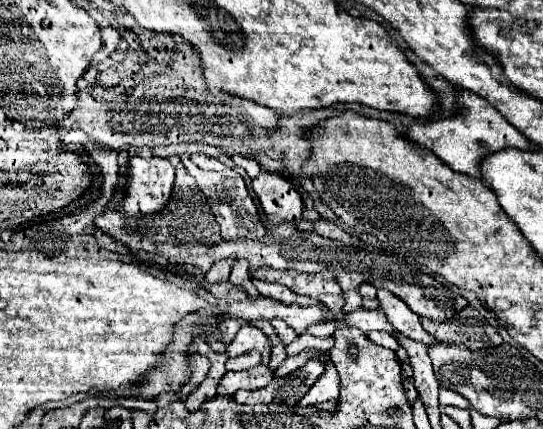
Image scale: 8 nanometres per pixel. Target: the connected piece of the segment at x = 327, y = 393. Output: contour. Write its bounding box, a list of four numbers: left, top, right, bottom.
[300,365,338,407]

